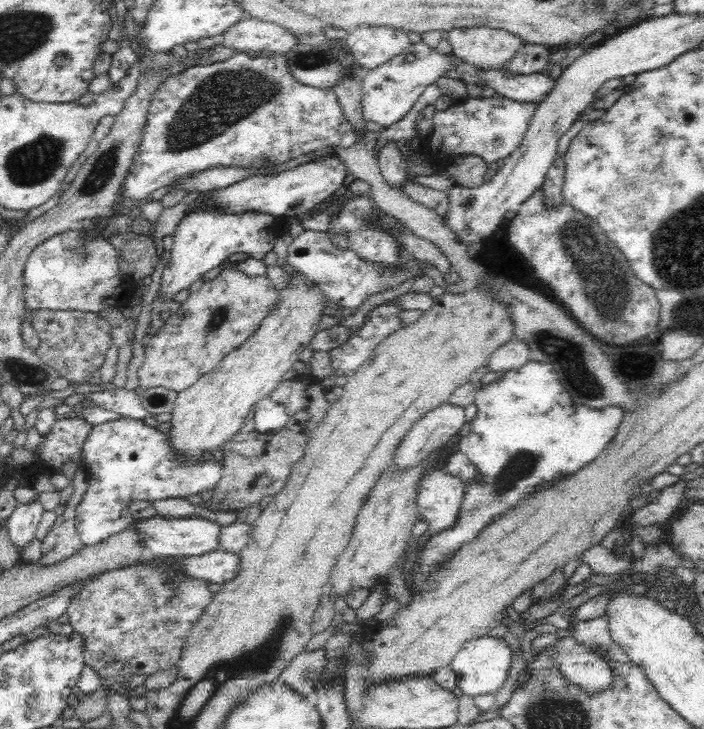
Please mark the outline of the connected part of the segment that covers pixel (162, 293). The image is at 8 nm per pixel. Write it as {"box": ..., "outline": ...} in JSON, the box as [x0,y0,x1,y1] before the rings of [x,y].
{"box":[156,210,285,300],"outline":[[[196,210],[178,224],[174,232],[171,260],[162,272],[160,288],[156,298],[173,300],[174,296],[188,289],[196,279],[204,277],[209,270],[220,267],[236,253],[249,254],[251,258],[263,260],[273,250],[275,241],[283,235],[285,218],[270,214],[219,214],[217,210]]]}

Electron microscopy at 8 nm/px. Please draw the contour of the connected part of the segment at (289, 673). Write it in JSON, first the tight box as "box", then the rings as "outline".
{"box":[280,649,326,698],"outline":[[[324,649],[313,652],[304,650],[290,662],[290,666],[284,670],[280,680],[295,692],[308,698],[311,694],[316,694],[315,687],[326,662]]]}

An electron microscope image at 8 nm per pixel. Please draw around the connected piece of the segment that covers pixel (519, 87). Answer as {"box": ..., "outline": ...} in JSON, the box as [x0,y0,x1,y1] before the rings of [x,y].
{"box":[482,69,555,103],"outline":[[[504,69],[482,71],[484,80],[499,95],[520,103],[541,103],[555,87],[555,79],[541,72],[513,75]]]}

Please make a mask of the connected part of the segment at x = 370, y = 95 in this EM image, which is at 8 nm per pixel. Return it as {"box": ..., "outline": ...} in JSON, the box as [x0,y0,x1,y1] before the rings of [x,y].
{"box":[362,41,462,130],"outline":[[[419,41],[408,45],[398,56],[384,62],[375,69],[366,70],[363,78],[362,106],[364,120],[371,120],[380,125],[381,130],[402,120],[409,110],[412,110],[420,95],[431,84],[462,63],[462,59],[455,55],[440,54],[436,49],[431,49]]]}

